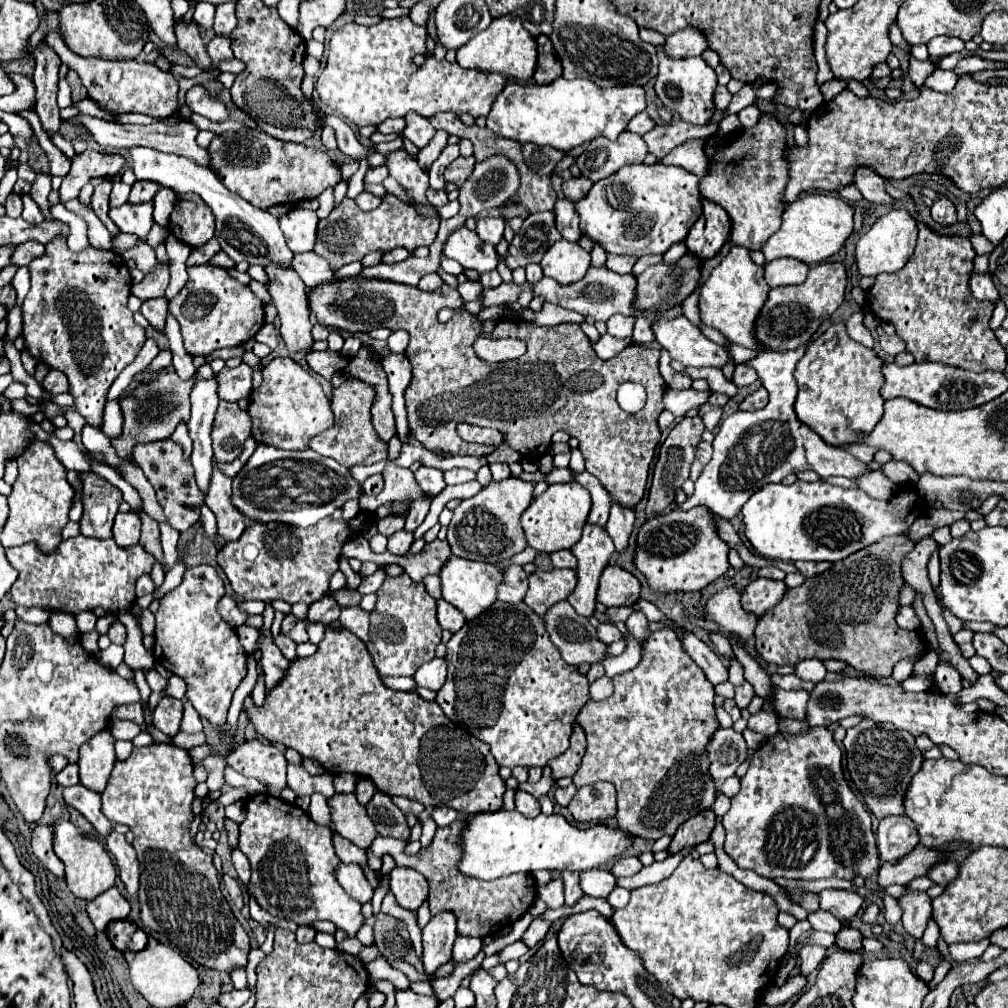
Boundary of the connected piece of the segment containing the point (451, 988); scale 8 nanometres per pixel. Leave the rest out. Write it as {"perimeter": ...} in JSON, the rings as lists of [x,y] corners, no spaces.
{"perimeter":[[[480,953],[478,957],[474,957],[474,961],[466,961],[466,965],[456,965],[456,969],[454,969],[452,975],[448,975],[448,977],[444,977],[444,979],[434,979],[434,981],[430,981],[432,993],[436,995],[436,999],[438,999],[438,1001],[450,999],[450,997],[456,993],[460,981],[462,981],[472,969],[480,967],[482,959],[484,959],[484,953]]]}

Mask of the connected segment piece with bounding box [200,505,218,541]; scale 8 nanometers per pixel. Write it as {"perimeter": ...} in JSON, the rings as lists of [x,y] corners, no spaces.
{"perimeter":[[[206,505],[202,507],[202,517],[200,517],[200,521],[202,521],[202,527],[204,527],[208,539],[210,539],[210,541],[216,541],[216,539],[218,539],[218,533],[216,533],[216,517],[214,517],[214,513],[212,513],[210,509],[206,509]]]}

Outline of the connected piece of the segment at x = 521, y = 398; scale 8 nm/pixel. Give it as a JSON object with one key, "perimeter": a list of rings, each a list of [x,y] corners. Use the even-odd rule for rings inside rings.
{"perimeter":[[[346,279],[312,289],[308,303],[312,315],[328,327],[350,333],[368,333],[376,327],[388,327],[390,331],[404,329],[410,333],[406,356],[412,365],[412,381],[404,391],[404,399],[410,435],[428,451],[444,455],[488,455],[492,447],[466,443],[456,435],[458,423],[470,423],[498,429],[504,433],[504,441],[524,459],[538,461],[548,451],[550,437],[562,429],[580,441],[578,447],[586,469],[598,477],[614,501],[636,507],[642,499],[648,467],[660,441],[656,419],[664,411],[662,395],[666,383],[658,371],[658,349],[632,343],[616,357],[604,361],[594,353],[590,339],[578,323],[540,327],[526,321],[500,319],[492,337],[524,339],[528,351],[520,359],[490,365],[472,349],[480,333],[480,319],[462,309],[464,301],[450,285],[424,293],[418,287],[388,281]],[[446,307],[455,309],[456,315],[440,323],[438,311]],[[624,381],[640,383],[648,391],[644,409],[634,415],[622,411],[616,403],[616,391]]]}

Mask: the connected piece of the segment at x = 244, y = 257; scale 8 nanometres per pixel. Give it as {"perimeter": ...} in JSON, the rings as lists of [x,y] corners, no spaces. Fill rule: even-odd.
{"perimeter":[[[134,147],[130,149],[130,157],[134,161],[134,175],[136,179],[142,181],[154,181],[160,187],[168,187],[176,191],[178,195],[182,193],[196,193],[204,199],[204,203],[212,209],[216,215],[216,239],[222,247],[222,251],[228,253],[228,257],[234,263],[248,261],[250,265],[278,265],[278,267],[290,267],[294,253],[288,249],[284,233],[280,231],[278,219],[272,217],[264,209],[254,209],[254,205],[242,201],[236,193],[226,189],[210,169],[204,165],[182,157],[182,155],[168,155],[168,153],[158,153],[156,149],[146,149],[146,147]]]}

